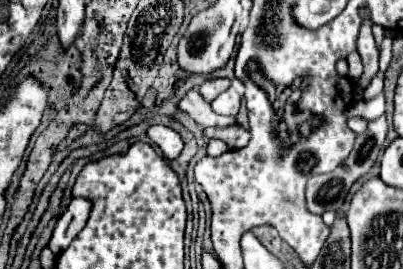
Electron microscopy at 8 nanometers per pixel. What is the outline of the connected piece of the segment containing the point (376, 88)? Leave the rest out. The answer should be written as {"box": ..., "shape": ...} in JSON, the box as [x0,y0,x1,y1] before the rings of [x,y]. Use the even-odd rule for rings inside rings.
{"box":[362,72,384,100],"shape":[[[378,72],[378,74],[372,78],[370,86],[364,90],[362,100],[372,100],[372,98],[376,98],[376,96],[382,92],[382,82],[384,82],[384,74],[382,74],[382,72]]]}

